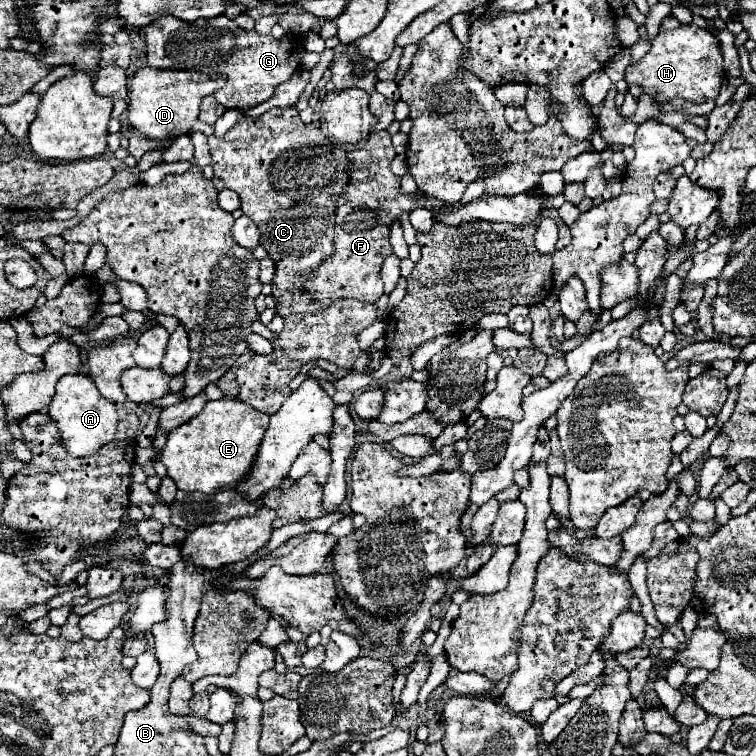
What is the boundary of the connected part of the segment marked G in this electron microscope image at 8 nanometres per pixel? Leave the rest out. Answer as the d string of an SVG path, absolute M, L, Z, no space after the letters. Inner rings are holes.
M167 16L151 22L145 28L145 42L147 42L147 64L151 68L169 68L169 70L195 70L195 72L219 72L221 76L227 78L227 84L211 94L219 104L225 108L253 108L265 100L269 100L279 84L291 78L291 74L299 68L301 56L303 56L303 46L299 38L289 38L285 36L283 40L269 36L259 36L257 32L245 32L239 26L235 26L233 20L227 16L217 16L217 18L199 18L195 22L183 22L179 18Z

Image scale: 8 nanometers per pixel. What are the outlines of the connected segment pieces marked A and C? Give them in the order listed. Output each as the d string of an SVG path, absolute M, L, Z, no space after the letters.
M71 374L71 376L63 376L59 380L55 396L49 404L49 416L53 418L53 422L61 434L61 444L75 458L91 456L101 446L111 442L113 434L117 430L117 424L119 424L117 406L109 400L103 400L103 396L101 396L101 392L97 392L93 380L85 374Z
M273 108L273 110L265 112L265 114L259 116L259 118L241 118L241 120L239 120L225 136L221 136L221 138L209 136L209 148L211 148L211 158L213 158L211 166L213 166L215 176L219 176L219 178L223 180L225 188L231 188L233 192L239 194L243 214L249 216L249 218L257 224L257 228L261 230L261 244L265 246L269 258L273 258L275 264L277 264L277 272L275 272L275 280L273 280L273 286L275 286L275 288L273 288L273 298L277 300L277 314L283 318L285 328L283 328L283 332L279 334L279 340L273 344L273 354L271 354L271 356L255 356L255 358L251 358L249 362L245 362L243 366L239 366L237 372L235 372L237 384L239 384L239 396L237 396L237 398L239 398L241 402L253 406L255 410L265 412L265 414L275 414L275 412L281 408L281 404L291 396L289 380L299 374L301 366L323 358L323 360L329 360L329 362L333 362L333 364L337 364L337 366L347 366L347 368L351 368L353 362L355 362L355 358L357 358L359 352L361 352L361 348L359 348L359 344L357 344L357 332L361 332L363 328L367 328L367 326L371 326L371 324L375 324L375 322L381 322L381 320L385 318L385 316L379 316L377 304L363 304L361 300L341 298L341 300L335 300L331 306L323 306L323 304L317 304L317 300L311 298L311 296L303 290L303 284L315 276L315 270L319 268L319 264L321 264L327 256L333 254L333 228L335 228L335 206L337 206L335 202L337 202L339 194L345 192L345 188L347 188L347 182L349 182L349 166L351 166L351 162L349 162L349 158L347 158L345 152L341 152L339 148L325 146L321 132L317 132L317 130L311 130L311 132L309 132L307 128L315 128L315 124L305 124L305 122L301 122L299 112L297 112L295 108Z

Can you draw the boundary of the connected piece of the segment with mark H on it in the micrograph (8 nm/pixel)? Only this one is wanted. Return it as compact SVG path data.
M681 24L675 30L657 34L657 38L651 42L651 50L641 60L625 68L625 82L639 84L643 92L655 98L659 104L671 100L673 96L683 96L695 104L715 100L723 80L725 68L717 36L695 24Z

